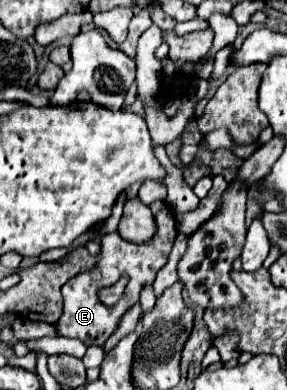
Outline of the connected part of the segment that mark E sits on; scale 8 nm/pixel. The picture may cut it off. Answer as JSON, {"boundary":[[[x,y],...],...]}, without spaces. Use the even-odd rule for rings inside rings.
{"boundary":[[[163,207],[161,213],[155,217],[155,221],[157,221],[157,235],[147,245],[133,245],[125,241],[119,233],[107,233],[101,237],[101,255],[97,267],[93,271],[79,273],[71,281],[67,281],[67,285],[63,285],[63,319],[57,321],[59,335],[77,337],[85,345],[103,345],[113,335],[113,331],[119,327],[121,317],[139,301],[141,291],[153,283],[157,271],[167,263],[169,251],[177,237],[175,215],[169,207]],[[123,275],[129,277],[127,289],[123,293],[123,303],[117,303],[113,307],[103,305],[99,301],[99,291],[115,285]]]}

